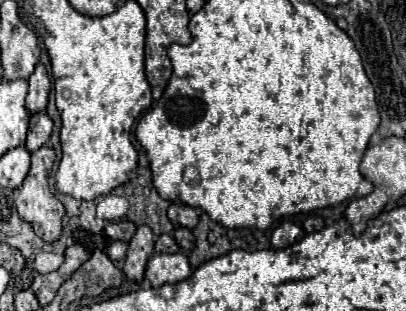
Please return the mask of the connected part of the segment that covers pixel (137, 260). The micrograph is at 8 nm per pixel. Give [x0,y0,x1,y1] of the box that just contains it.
[124,226,154,282]

